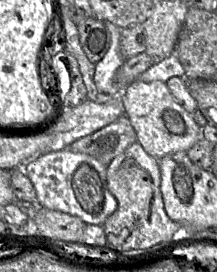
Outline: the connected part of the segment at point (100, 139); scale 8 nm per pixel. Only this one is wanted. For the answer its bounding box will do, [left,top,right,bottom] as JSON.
[66,115,136,166]

